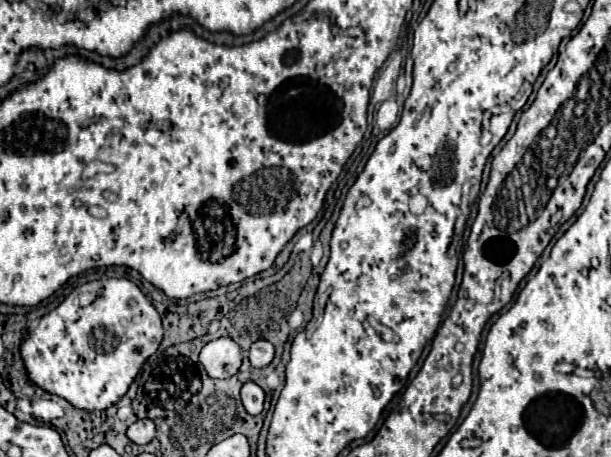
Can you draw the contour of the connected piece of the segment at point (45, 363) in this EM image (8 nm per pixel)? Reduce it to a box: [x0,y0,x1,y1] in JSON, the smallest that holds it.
[20,278,162,412]

